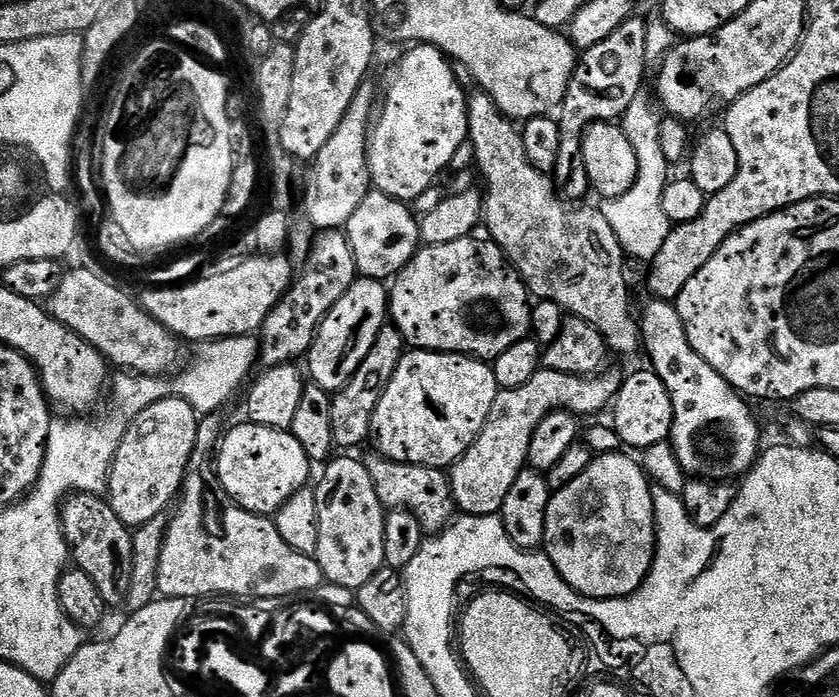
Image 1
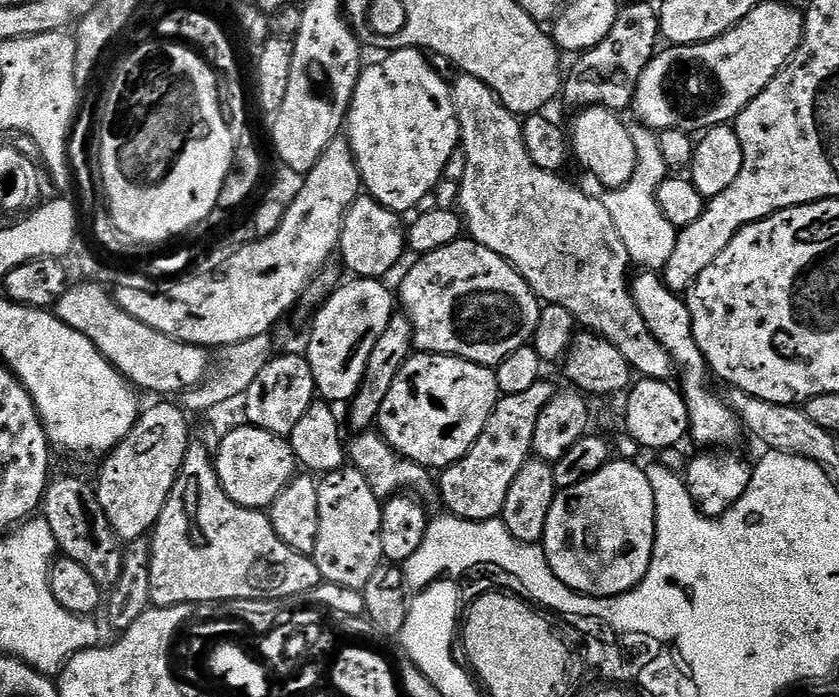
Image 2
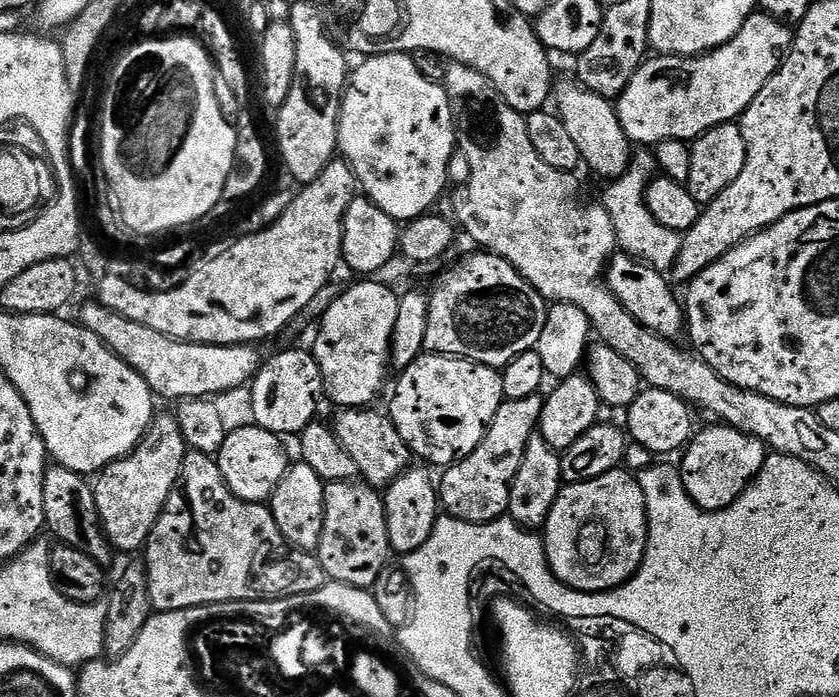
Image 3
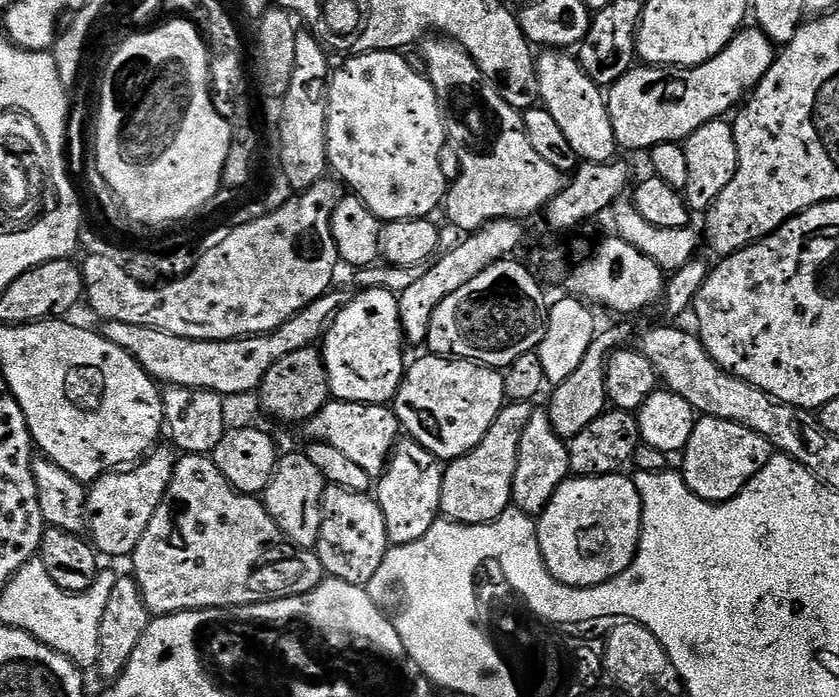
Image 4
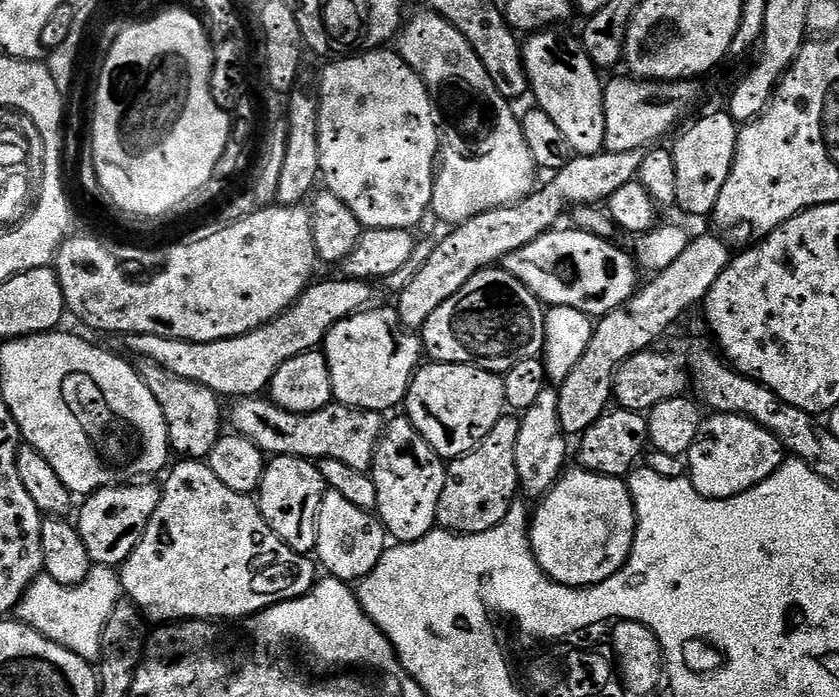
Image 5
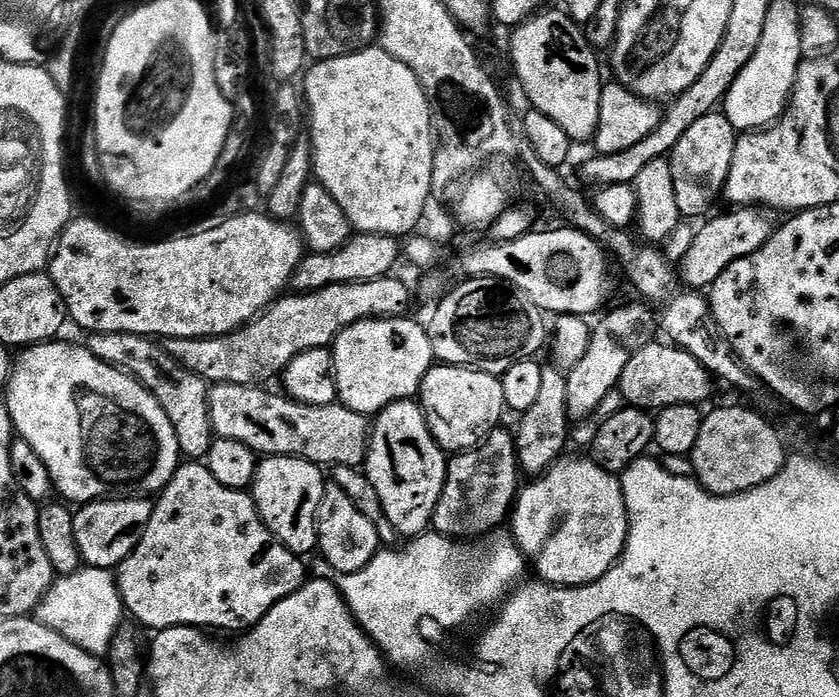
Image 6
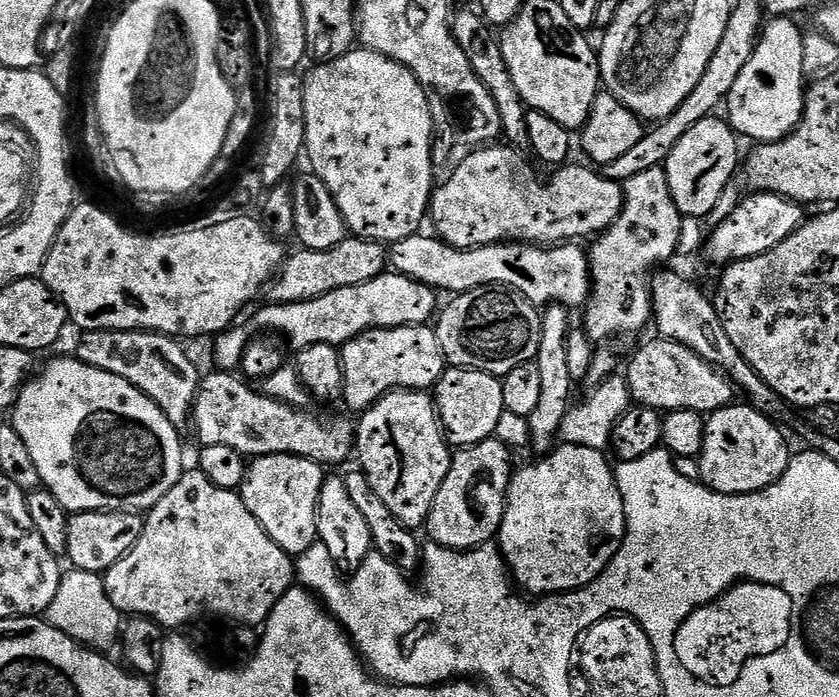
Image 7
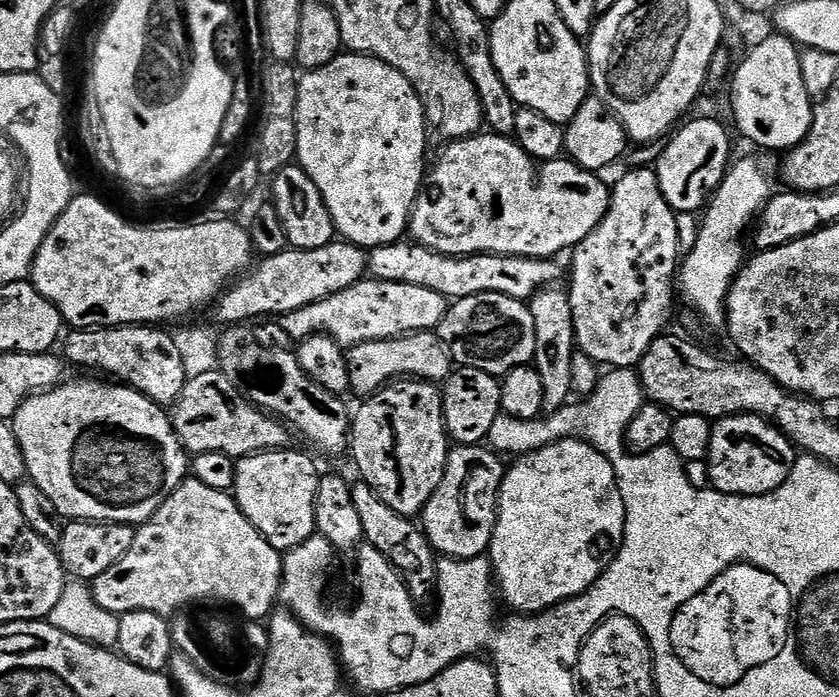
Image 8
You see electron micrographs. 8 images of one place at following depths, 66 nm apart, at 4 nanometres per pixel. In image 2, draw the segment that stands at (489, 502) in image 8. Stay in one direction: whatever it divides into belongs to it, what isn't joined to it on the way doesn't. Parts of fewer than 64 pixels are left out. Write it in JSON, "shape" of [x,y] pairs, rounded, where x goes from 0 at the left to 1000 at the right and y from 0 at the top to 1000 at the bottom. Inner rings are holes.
{"shape":[[[652,548],[632,554],[622,565],[597,567],[577,613],[577,621],[565,634],[563,644],[546,663],[528,673],[522,683],[522,712],[529,716],[538,739],[549,749],[560,746],[589,746],[603,726],[603,709],[608,692],[617,674],[635,653],[636,611],[641,611],[641,594],[651,588],[658,574],[660,557]]]}

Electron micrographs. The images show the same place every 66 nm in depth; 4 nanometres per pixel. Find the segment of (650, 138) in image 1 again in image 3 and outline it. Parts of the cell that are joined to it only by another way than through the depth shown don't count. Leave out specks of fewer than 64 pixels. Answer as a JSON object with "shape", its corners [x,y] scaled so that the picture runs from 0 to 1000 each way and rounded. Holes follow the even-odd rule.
{"shape":[[[763,215],[753,225],[753,234],[749,245],[733,254],[729,264],[720,275],[718,291],[722,307],[727,307],[727,319],[732,319],[735,352],[747,366],[757,367],[758,372],[774,379],[776,385],[783,385],[789,392],[795,392],[806,379],[813,349],[812,334],[789,324],[775,307],[772,291],[768,283],[772,275],[772,263],[778,258],[783,245],[783,234],[778,220],[772,215]]]}

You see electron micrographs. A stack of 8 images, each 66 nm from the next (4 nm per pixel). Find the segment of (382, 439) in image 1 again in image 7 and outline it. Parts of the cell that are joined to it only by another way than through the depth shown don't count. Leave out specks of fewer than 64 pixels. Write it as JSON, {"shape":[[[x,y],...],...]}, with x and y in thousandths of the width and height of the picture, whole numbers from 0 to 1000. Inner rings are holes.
{"shape":[[[535,527],[520,549],[517,572],[535,638],[557,640],[590,627],[590,611],[601,591],[597,541],[564,528]]]}

